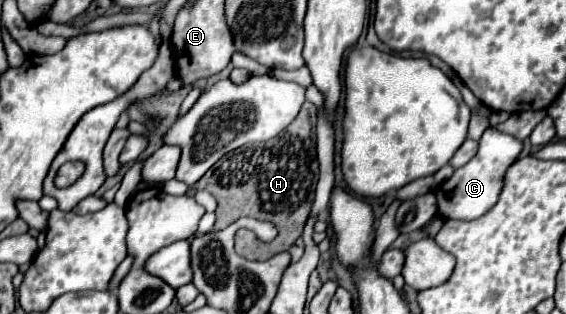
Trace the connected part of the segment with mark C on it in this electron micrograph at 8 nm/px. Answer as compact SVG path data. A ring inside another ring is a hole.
M486 129L484 135L480 137L476 155L464 167L456 169L448 181L436 187L434 193L438 197L438 213L444 219L456 219L456 221L470 221L482 217L498 201L504 185L504 173L518 159L520 151L522 151L520 139L508 133Z

